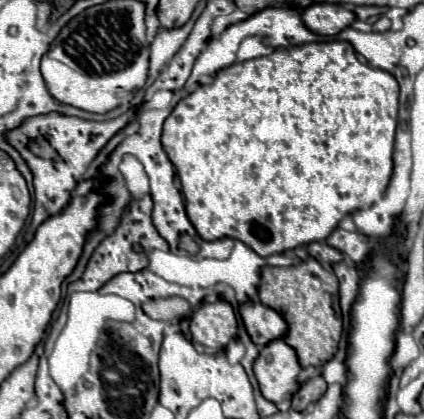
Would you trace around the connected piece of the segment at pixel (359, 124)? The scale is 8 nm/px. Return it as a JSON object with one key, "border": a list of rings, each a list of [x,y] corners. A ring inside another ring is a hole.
{"border":[[[331,40],[331,42],[311,42],[299,44],[293,48],[279,48],[269,56],[261,56],[247,62],[235,62],[229,68],[223,68],[213,84],[199,86],[187,98],[179,100],[173,108],[171,116],[165,120],[163,126],[163,148],[173,162],[181,184],[183,194],[187,200],[187,216],[193,222],[195,230],[203,240],[217,240],[217,238],[233,238],[245,242],[263,258],[271,254],[283,254],[297,246],[325,240],[337,224],[355,210],[371,206],[385,194],[385,186],[389,186],[389,178],[393,174],[393,140],[397,128],[397,102],[399,102],[399,84],[397,80],[379,68],[371,68],[357,60],[357,54],[349,42]]]}

